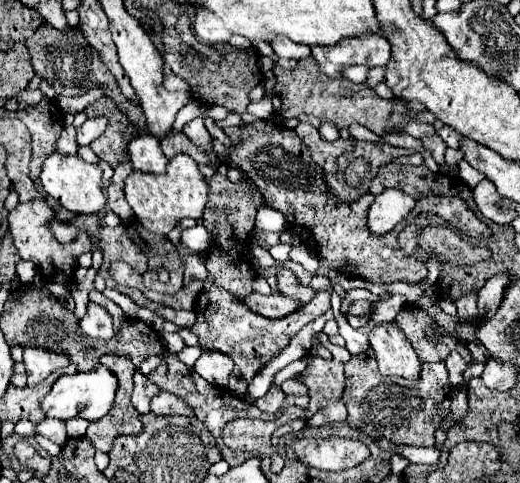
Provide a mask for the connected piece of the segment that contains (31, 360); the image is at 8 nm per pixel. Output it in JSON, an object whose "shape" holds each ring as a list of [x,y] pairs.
{"shape":[[[26,347],[24,365],[26,365],[26,373],[28,373],[28,387],[34,387],[34,385],[42,383],[50,373],[54,373],[62,367],[68,367],[70,359],[66,355],[58,355],[52,351]]]}

